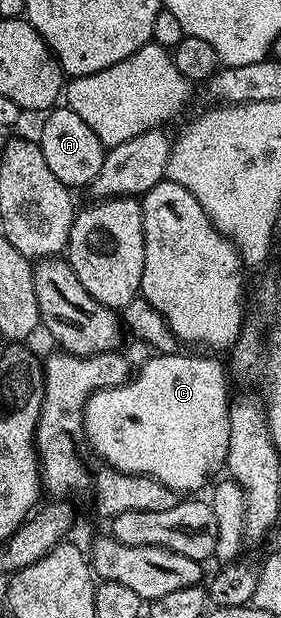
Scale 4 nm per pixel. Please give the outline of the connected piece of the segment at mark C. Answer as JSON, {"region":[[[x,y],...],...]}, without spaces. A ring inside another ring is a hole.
{"region":[[[183,351],[152,355],[141,369],[139,366],[135,370],[131,379],[88,398],[82,433],[88,436],[93,451],[104,460],[101,462],[105,466],[119,473],[152,477],[180,495],[191,494],[188,493],[191,489],[200,489],[204,484],[207,486],[217,476],[215,473],[225,468],[230,451],[229,374],[225,362],[223,365],[212,358],[215,356],[204,356],[208,357],[187,357]]]}

